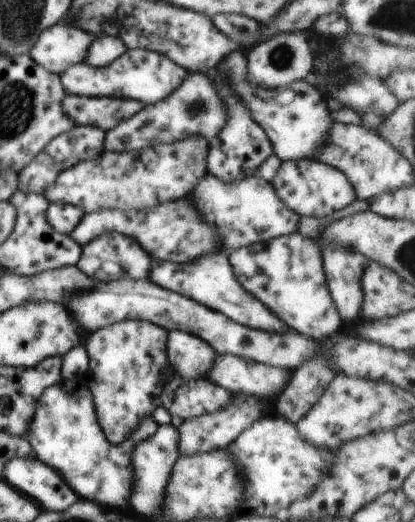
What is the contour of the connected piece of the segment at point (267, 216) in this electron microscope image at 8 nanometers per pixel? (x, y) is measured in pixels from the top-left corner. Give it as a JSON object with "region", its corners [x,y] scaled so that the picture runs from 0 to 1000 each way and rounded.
{"region":[[[496,333],[484,349],[477,347],[463,368],[460,379],[475,402],[504,429],[523,433],[525,450],[535,460],[535,479],[545,485],[718,441],[725,414],[672,381],[660,356],[631,341],[610,337],[578,347],[542,349]]]}

